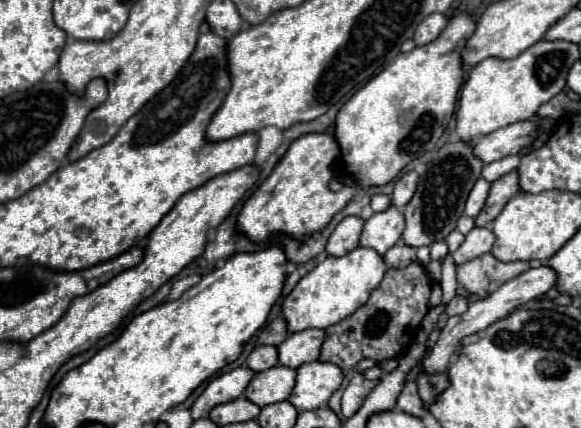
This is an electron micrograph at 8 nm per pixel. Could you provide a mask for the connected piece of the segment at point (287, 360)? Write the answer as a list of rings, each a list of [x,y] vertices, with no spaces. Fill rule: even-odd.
[[[309,328],[289,334],[287,340],[277,346],[279,364],[289,368],[299,368],[305,362],[317,360],[323,340],[325,340],[325,330],[321,328]]]

